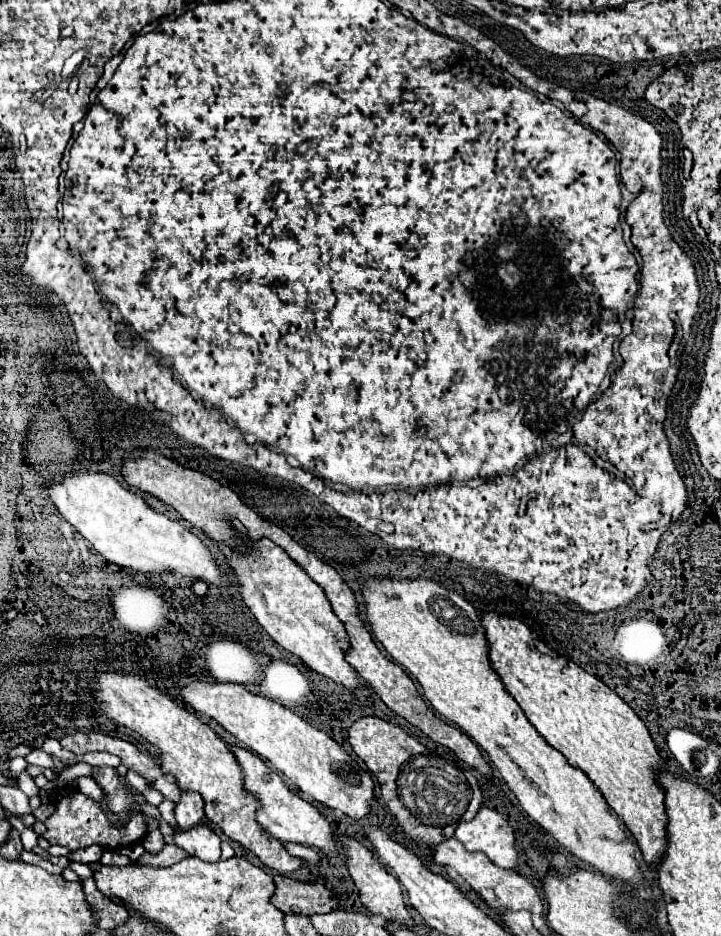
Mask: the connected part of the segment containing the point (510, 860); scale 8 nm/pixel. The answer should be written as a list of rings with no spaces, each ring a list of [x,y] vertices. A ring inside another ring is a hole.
[[[482,807],[472,821],[464,821],[456,829],[456,839],[468,851],[482,851],[500,869],[514,869],[518,853],[514,847],[514,829],[494,809]]]

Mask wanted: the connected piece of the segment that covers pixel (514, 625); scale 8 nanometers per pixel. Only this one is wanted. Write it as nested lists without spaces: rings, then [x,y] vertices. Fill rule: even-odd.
[[[484,611],[480,615],[486,641],[488,641],[488,659],[494,669],[494,673],[502,679],[506,685],[506,691],[514,697],[514,701],[522,707],[528,721],[534,725],[534,729],[552,745],[558,749],[570,765],[584,771],[588,779],[598,787],[610,809],[622,819],[622,823],[628,827],[632,837],[636,839],[644,861],[656,867],[660,863],[660,857],[664,857],[666,851],[666,823],[668,817],[664,813],[664,791],[656,781],[656,773],[664,769],[664,763],[654,747],[654,741],[646,729],[646,725],[640,721],[640,717],[598,677],[586,673],[582,667],[578,667],[574,661],[556,655],[544,655],[534,647],[534,635],[532,629],[508,615],[500,615],[494,611]]]

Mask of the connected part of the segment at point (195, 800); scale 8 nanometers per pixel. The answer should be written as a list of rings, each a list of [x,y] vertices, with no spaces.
[[[182,791],[180,801],[174,805],[174,815],[180,829],[190,829],[192,825],[198,825],[204,819],[204,801],[200,793]]]

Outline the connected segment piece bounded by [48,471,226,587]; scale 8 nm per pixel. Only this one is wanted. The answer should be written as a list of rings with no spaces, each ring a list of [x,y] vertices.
[[[98,471],[68,473],[62,481],[48,485],[48,499],[60,515],[88,539],[98,553],[110,563],[134,571],[178,571],[184,577],[202,579],[224,587],[224,573],[216,567],[214,557],[204,543],[178,521],[156,513],[142,497],[124,489],[112,475]]]

